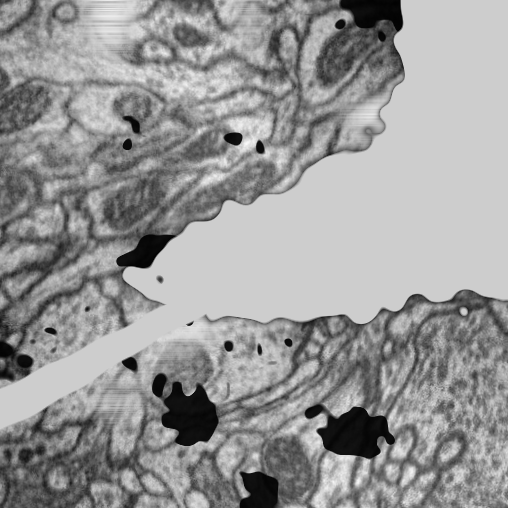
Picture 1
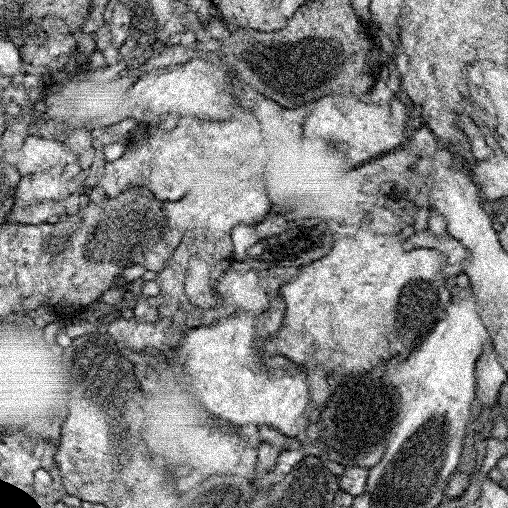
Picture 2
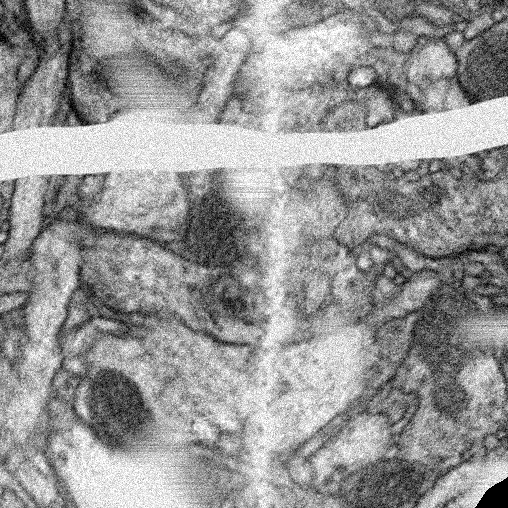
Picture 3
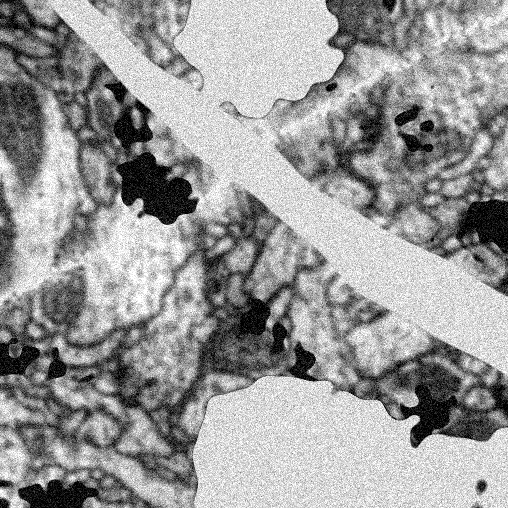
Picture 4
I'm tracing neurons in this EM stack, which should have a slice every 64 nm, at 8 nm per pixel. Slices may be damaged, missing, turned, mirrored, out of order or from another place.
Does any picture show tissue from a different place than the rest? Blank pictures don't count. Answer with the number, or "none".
1

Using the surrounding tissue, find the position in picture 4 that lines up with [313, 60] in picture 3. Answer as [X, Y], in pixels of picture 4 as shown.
[376, 344]

